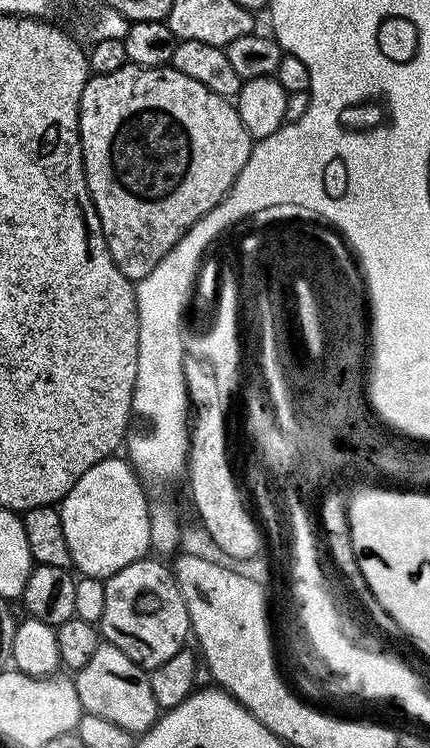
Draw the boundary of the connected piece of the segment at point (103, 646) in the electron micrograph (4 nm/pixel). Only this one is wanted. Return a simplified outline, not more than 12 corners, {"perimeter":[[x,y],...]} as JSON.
{"perimeter":[[101,642],[74,673],[84,712],[149,732],[148,672]]}

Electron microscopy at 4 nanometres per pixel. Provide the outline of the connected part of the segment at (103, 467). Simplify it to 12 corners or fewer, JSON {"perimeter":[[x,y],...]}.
{"perimeter":[[113,454],[60,501],[72,568],[105,581],[145,559],[145,485]]}

